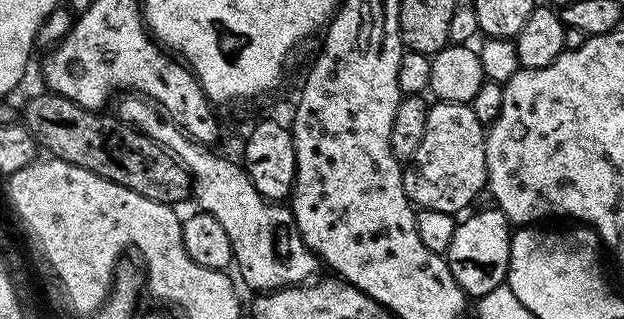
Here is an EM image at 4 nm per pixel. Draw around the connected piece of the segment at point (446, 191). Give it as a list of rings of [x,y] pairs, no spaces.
[[[431,103],[420,150],[416,150],[414,159],[405,165],[402,177],[411,204],[422,210],[465,213],[487,187],[486,133],[487,129],[480,118],[472,114],[469,104]]]

